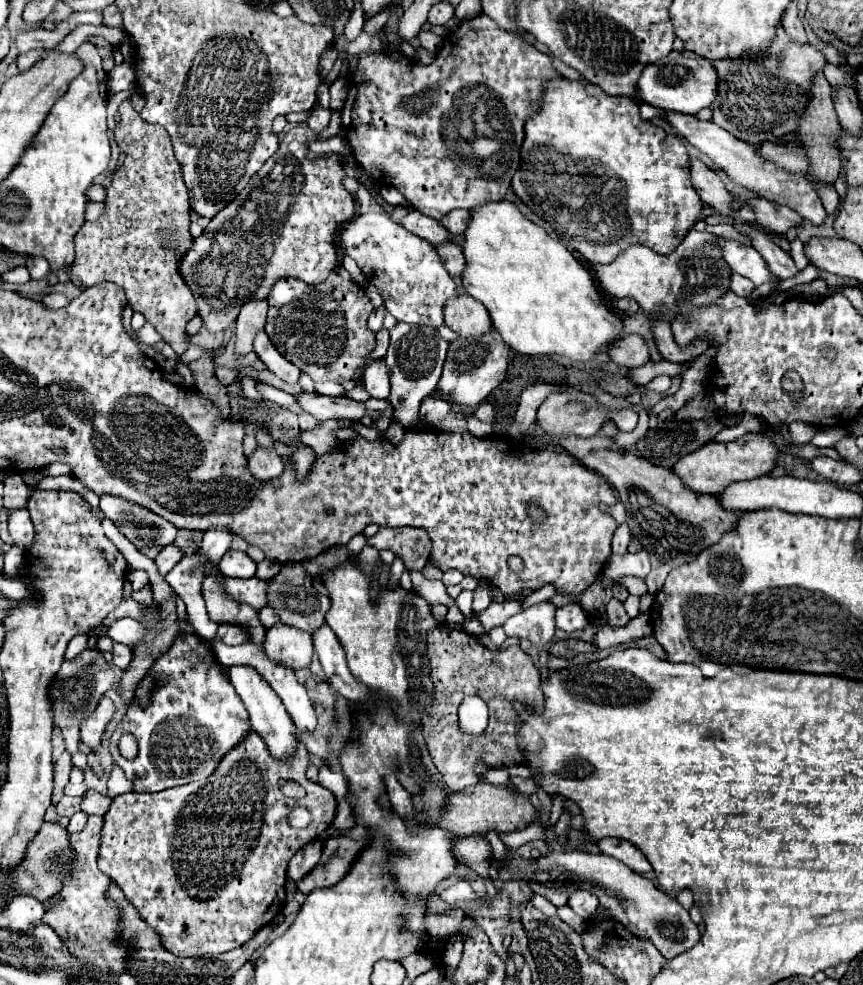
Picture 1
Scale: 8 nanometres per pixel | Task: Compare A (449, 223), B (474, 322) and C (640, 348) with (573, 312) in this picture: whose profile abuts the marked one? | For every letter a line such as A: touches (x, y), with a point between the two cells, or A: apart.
A: touches (466, 225)
B: touches (483, 305)
C: touches (613, 341)

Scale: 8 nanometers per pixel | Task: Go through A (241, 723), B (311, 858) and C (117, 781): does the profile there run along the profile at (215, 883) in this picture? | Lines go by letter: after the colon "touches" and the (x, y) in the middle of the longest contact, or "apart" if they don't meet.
A: touches (196, 780)
B: touches (295, 854)
C: touches (120, 793)

